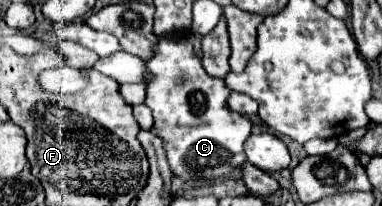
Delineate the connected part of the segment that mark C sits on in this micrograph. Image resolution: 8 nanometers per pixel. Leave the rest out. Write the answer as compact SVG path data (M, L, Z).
M186 37L160 39L154 45L152 59L146 61L146 67L148 67L152 79L146 83L146 101L144 103L154 113L154 133L164 141L164 149L166 149L166 157L168 157L172 175L176 175L184 181L198 181L198 179L216 181L216 179L226 179L234 171L238 171L240 165L246 161L246 153L244 153L242 145L252 131L252 123L248 117L228 109L226 99L230 95L230 89L226 87L224 79L210 77L202 69L200 59L196 57L192 43Z

